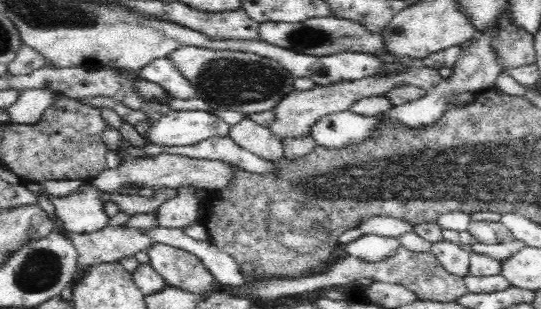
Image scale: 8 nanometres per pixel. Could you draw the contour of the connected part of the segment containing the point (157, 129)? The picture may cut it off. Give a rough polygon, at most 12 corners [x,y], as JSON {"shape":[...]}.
{"shape":[[171,110],[148,124],[152,144],[190,146],[229,133],[208,110]]}

